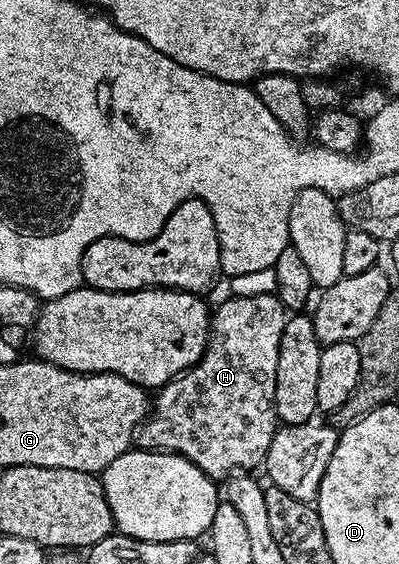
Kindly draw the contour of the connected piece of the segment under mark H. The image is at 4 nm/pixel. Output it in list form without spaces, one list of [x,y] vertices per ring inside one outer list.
[[[276,294],[231,295],[219,308],[214,308],[207,348],[189,370],[174,375],[166,385],[154,392],[153,406],[137,432],[138,446],[144,451],[172,451],[193,461],[197,469],[216,481],[236,473],[254,472],[254,467],[266,460],[277,430],[277,353],[288,318],[289,312]]]

